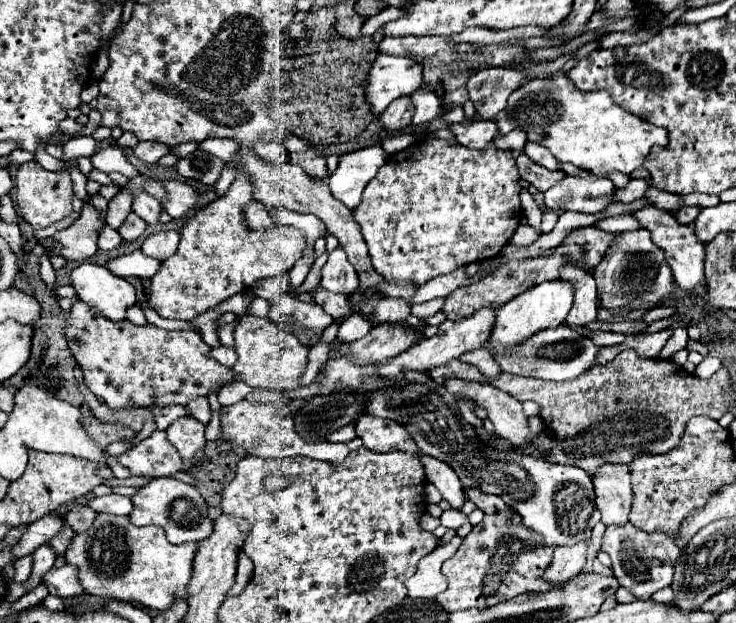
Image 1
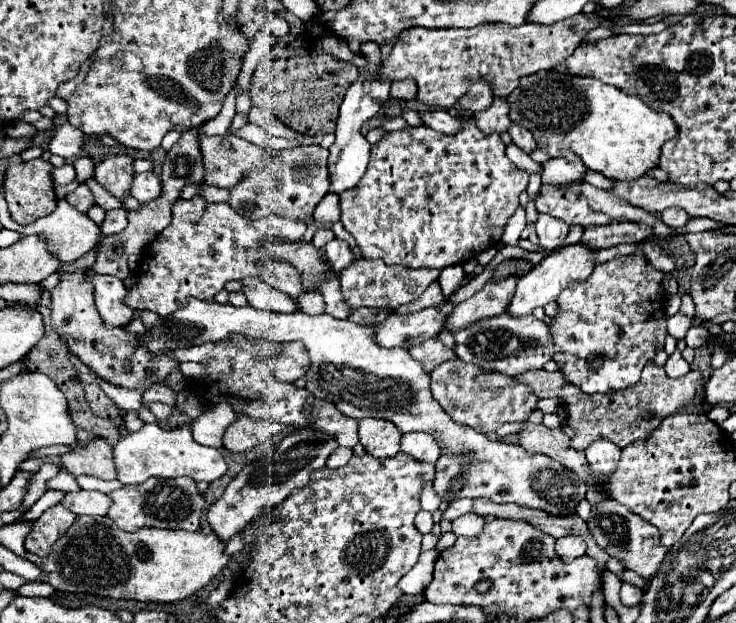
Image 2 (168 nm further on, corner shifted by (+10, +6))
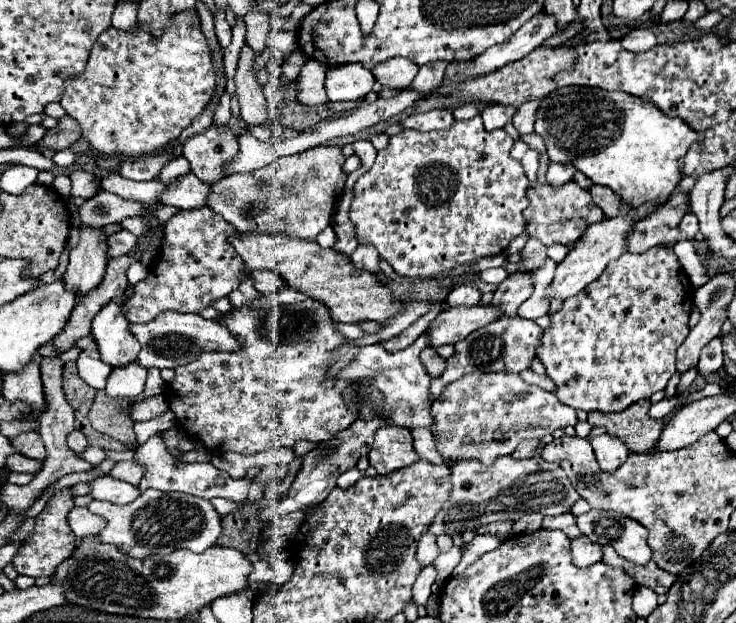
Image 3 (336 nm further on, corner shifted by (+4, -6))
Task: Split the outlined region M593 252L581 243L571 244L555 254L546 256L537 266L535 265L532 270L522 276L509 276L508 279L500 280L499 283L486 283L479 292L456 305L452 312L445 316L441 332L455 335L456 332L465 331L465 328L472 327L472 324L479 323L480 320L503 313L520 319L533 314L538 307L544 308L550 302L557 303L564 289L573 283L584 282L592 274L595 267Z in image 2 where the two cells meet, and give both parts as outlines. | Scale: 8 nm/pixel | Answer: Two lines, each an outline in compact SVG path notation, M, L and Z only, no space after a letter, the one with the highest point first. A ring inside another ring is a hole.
M576 243L562 248L555 254L546 256L532 270L518 277L516 287L513 289L513 296L509 300L508 307L505 308L505 313L520 319L523 316L533 314L533 311L538 307L544 308L550 302L557 303L564 289L573 283L584 282L592 274L595 267L593 252L583 244Z
M509 276L499 283L486 283L479 292L456 305L452 312L445 316L441 332L455 335L456 332L465 331L465 328L472 327L472 324L479 323L480 320L505 313L517 280L517 276Z

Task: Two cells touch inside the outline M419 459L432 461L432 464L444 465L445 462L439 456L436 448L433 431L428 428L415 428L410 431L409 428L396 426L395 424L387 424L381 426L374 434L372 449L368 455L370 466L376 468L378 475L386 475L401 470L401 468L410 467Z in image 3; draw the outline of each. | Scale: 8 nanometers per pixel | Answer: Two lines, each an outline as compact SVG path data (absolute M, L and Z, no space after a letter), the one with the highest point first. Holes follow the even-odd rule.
M387 424L381 426L374 434L374 441L368 455L368 461L370 466L376 468L378 475L386 475L395 470L410 467L411 464L415 464L418 460L419 456L414 448L413 437L409 428Z
M415 428L411 431L413 444L419 459L432 461L432 464L444 465L445 462L439 456L436 448L433 431L428 428Z

